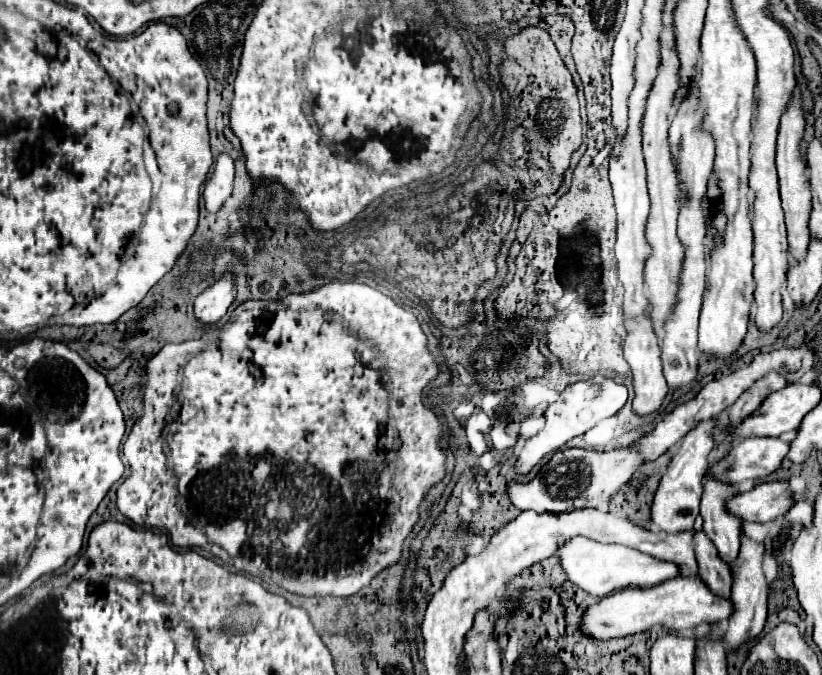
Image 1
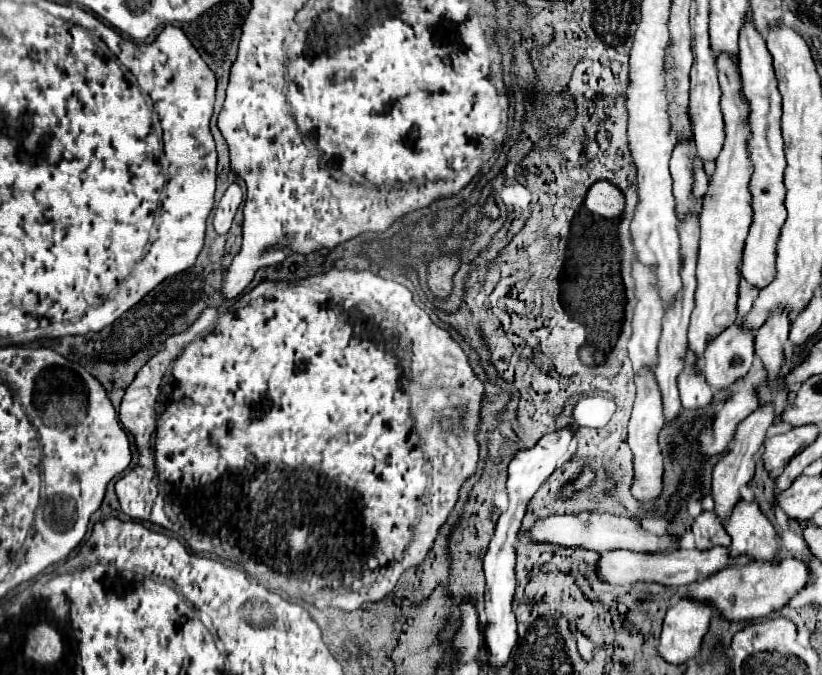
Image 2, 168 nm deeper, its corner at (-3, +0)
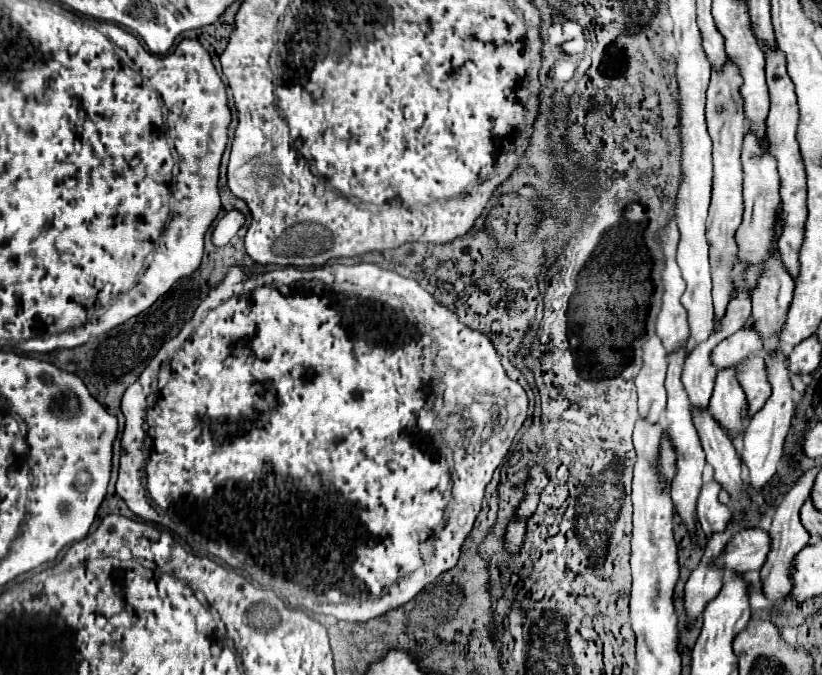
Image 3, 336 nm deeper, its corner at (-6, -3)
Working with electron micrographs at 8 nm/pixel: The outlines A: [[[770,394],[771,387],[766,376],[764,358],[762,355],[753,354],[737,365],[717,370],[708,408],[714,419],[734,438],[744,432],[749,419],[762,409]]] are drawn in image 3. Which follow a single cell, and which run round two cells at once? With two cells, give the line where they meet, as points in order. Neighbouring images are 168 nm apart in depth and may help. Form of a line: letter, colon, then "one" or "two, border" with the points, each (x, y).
A: two, border (737, 365), (737, 380), (746, 401), (746, 409), (743, 415), (743, 419), (746, 422)

